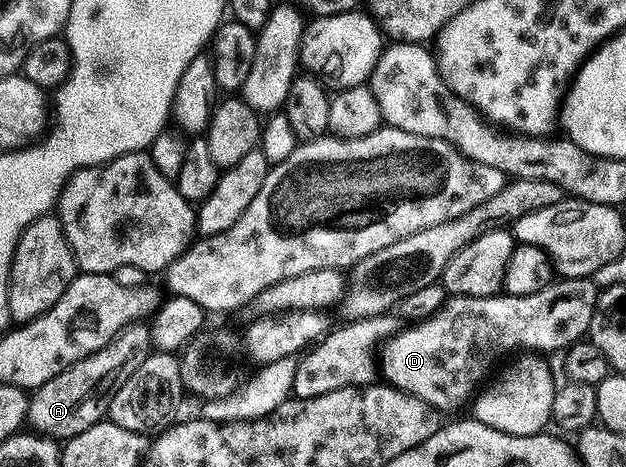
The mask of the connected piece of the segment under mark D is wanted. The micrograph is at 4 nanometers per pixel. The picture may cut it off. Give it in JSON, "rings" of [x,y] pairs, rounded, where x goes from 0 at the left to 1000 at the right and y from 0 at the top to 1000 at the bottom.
{"rings":[[[891,595],[869,621],[842,634],[797,630],[760,638],[720,632],[693,675],[682,677],[639,715],[636,711],[618,730],[620,749],[612,747],[607,758],[609,803],[617,803],[612,805],[615,820],[636,831],[641,839],[650,839],[684,861],[708,887],[717,884],[717,874],[732,874],[744,854],[746,863],[759,846],[765,824],[784,803],[783,786],[807,754],[840,734],[847,743],[842,747],[847,749],[896,756],[912,737],[922,737],[941,713],[942,692],[955,657],[957,627],[958,619],[947,597]]]}

